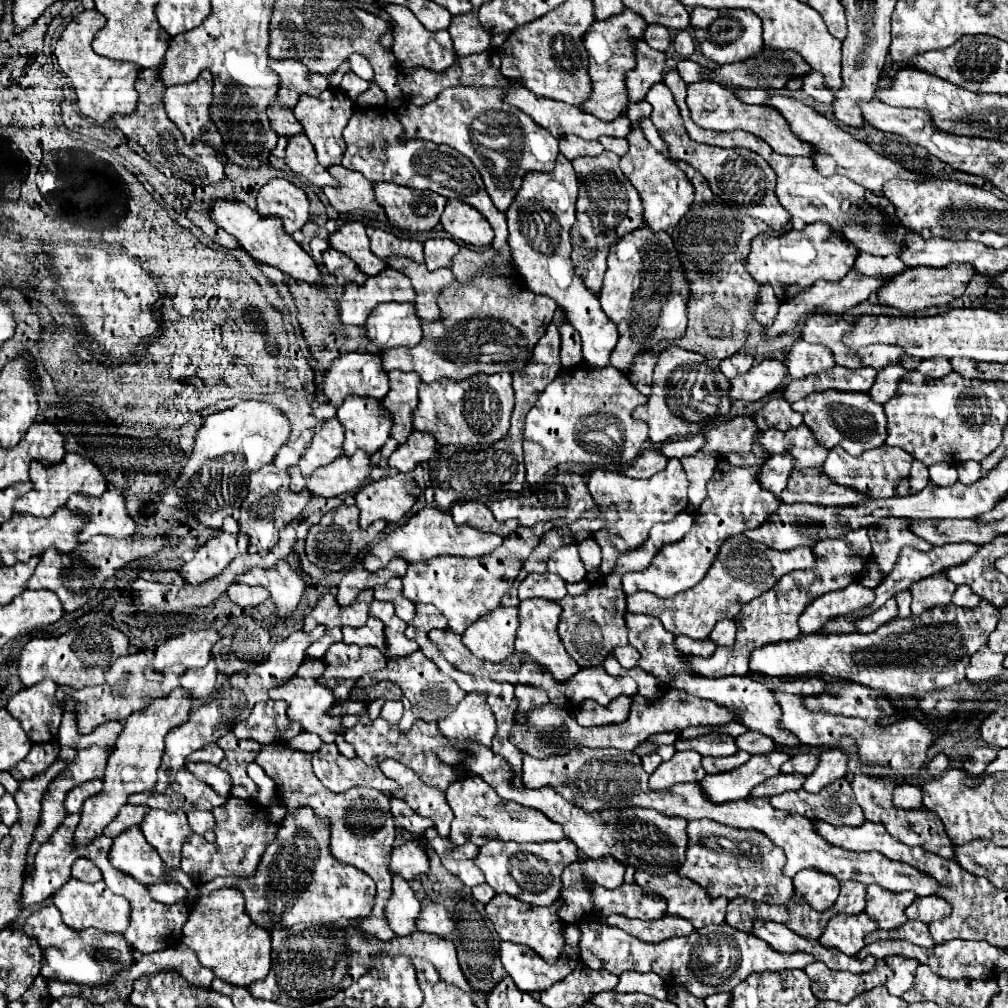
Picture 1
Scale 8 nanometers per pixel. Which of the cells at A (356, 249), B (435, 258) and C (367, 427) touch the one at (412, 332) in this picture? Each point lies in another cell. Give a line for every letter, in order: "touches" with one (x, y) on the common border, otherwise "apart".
A: apart
B: apart
C: apart

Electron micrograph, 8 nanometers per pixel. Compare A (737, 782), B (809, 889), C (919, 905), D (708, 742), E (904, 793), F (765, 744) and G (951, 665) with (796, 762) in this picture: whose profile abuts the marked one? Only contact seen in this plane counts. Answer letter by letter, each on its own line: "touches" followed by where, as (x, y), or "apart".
A: touches (783, 763)
B: apart
C: apart
D: apart
E: apart
F: apart
G: apart

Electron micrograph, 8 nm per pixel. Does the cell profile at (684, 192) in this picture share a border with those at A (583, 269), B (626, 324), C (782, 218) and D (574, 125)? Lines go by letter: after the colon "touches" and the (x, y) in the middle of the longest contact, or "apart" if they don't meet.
A: touches (634, 187)
B: touches (655, 231)
C: touches (650, 107)
D: touches (630, 124)

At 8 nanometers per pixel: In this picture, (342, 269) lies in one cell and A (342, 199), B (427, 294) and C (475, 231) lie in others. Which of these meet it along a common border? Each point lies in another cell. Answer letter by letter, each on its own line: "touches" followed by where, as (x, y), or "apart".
A: apart
B: apart
C: apart

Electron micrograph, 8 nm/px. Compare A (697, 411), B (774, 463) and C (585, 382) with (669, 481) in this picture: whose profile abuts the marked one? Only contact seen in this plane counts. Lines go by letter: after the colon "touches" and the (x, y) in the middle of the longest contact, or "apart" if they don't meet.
A: apart
B: apart
C: touches (607, 469)

